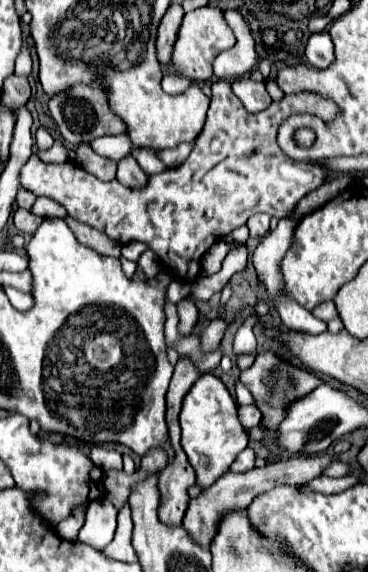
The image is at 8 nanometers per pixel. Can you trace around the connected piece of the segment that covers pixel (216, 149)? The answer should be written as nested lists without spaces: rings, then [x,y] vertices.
[[[215,81],[211,85],[211,105],[207,111],[207,123],[201,131],[201,135],[195,141],[195,147],[191,155],[173,169],[167,169],[165,173],[151,175],[147,185],[143,189],[127,189],[117,179],[103,183],[95,175],[87,173],[83,167],[79,167],[75,161],[65,163],[43,163],[37,155],[31,155],[29,161],[19,171],[19,183],[23,189],[31,191],[35,197],[49,197],[57,203],[61,203],[69,215],[81,223],[87,223],[99,231],[103,231],[107,237],[117,241],[119,245],[127,245],[131,241],[143,241],[147,243],[159,257],[161,263],[181,279],[193,281],[201,269],[199,261],[203,253],[219,241],[219,237],[229,235],[235,227],[241,227],[247,223],[247,219],[255,213],[267,213],[275,217],[285,217],[299,199],[303,199],[307,193],[315,191],[327,177],[327,171],[315,163],[303,163],[293,161],[279,149],[275,137],[281,121],[285,121],[293,113],[313,113],[325,121],[333,119],[337,115],[335,103],[329,99],[323,99],[315,93],[299,93],[283,97],[277,103],[271,103],[265,111],[251,115],[243,103],[233,95],[229,81]]]

